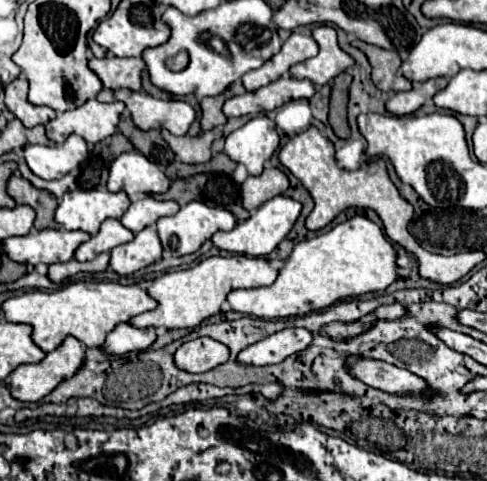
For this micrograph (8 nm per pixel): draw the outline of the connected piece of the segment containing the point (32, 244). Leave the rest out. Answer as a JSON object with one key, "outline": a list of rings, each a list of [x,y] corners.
{"outline":[[[44,229],[32,231],[22,237],[6,237],[2,241],[6,255],[18,263],[60,263],[70,261],[80,243],[88,241],[90,235],[84,231],[66,229]]]}

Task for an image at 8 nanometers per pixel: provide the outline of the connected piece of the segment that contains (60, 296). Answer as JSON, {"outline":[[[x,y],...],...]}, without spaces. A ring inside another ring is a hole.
{"outline":[[[78,281],[58,291],[28,291],[14,295],[2,303],[4,321],[26,323],[32,327],[32,341],[42,351],[54,351],[64,337],[72,335],[88,347],[102,347],[104,335],[116,327],[116,323],[128,323],[134,315],[152,311],[156,301],[138,285],[120,285],[110,281]]]}

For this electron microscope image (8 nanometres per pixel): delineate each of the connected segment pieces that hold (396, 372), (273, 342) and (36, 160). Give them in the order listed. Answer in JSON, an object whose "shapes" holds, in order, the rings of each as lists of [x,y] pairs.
{"shapes":[[[[348,355],[346,359],[346,371],[360,379],[362,383],[374,387],[374,389],[382,389],[386,393],[420,393],[424,395],[424,383],[420,383],[420,377],[404,371],[396,365],[384,363],[384,361],[376,361],[376,359],[364,359],[360,355]]],[[[290,327],[282,329],[252,347],[246,347],[240,353],[240,363],[252,363],[252,365],[272,365],[280,363],[286,357],[304,351],[312,343],[312,331],[304,327]]],[[[70,135],[56,147],[28,145],[24,157],[34,175],[42,179],[60,179],[88,157],[88,147],[80,135]]]]}

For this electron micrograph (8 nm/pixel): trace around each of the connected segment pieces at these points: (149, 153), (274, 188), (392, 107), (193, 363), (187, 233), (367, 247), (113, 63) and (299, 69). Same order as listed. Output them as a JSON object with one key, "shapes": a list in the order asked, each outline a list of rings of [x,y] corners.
{"shapes":[[[[124,111],[124,113],[120,115],[118,129],[132,141],[132,145],[134,145],[142,155],[146,155],[148,159],[152,159],[154,163],[166,167],[166,165],[170,165],[170,163],[174,161],[174,153],[172,153],[172,149],[168,147],[168,143],[162,139],[160,131],[140,131],[140,129],[132,123],[128,111]]],[[[266,167],[262,171],[262,175],[258,177],[248,177],[242,183],[242,201],[244,201],[244,209],[254,211],[258,209],[264,201],[282,195],[288,189],[288,177],[276,169],[276,167]]],[[[428,79],[424,83],[420,83],[416,89],[410,91],[402,91],[402,93],[394,93],[388,101],[386,101],[386,111],[392,115],[410,115],[414,113],[418,107],[422,107],[422,103],[432,97],[438,91],[436,81]]],[[[198,337],[198,339],[186,341],[184,345],[178,347],[174,355],[176,365],[188,373],[210,371],[226,363],[228,357],[230,357],[230,349],[212,337]]],[[[192,201],[192,203],[184,205],[176,215],[160,217],[158,219],[158,235],[160,235],[166,255],[182,257],[182,255],[198,251],[204,245],[204,241],[208,241],[216,231],[230,231],[230,229],[234,229],[234,225],[236,225],[236,217],[230,211]]],[[[356,215],[322,235],[296,243],[272,285],[232,291],[226,301],[232,311],[260,319],[302,317],[348,297],[382,291],[396,279],[394,247],[376,223],[364,215]]],[[[106,55],[104,59],[92,59],[90,69],[100,77],[106,89],[128,87],[132,91],[140,89],[140,73],[146,67],[144,59],[120,59],[114,55]]],[[[330,25],[312,31],[312,37],[320,45],[320,53],[308,61],[290,67],[290,75],[296,79],[310,79],[314,85],[326,85],[336,75],[354,65],[354,59],[338,47],[336,31]]]]}

